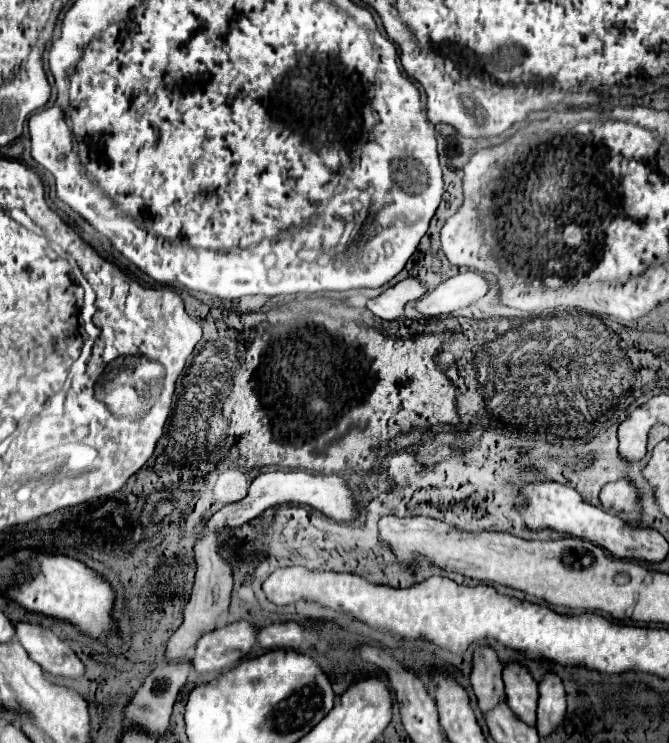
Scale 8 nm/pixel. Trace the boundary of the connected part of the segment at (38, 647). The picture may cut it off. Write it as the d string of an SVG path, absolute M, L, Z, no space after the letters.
M14 622L14 628L18 642L28 656L42 666L42 670L64 678L80 678L84 674L80 658L48 628L30 622Z

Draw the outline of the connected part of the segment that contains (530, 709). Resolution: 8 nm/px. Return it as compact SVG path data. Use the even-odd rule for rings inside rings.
M510 660L504 670L504 692L508 706L520 716L526 724L536 722L536 702L538 702L538 682L532 678L530 670L516 660Z

